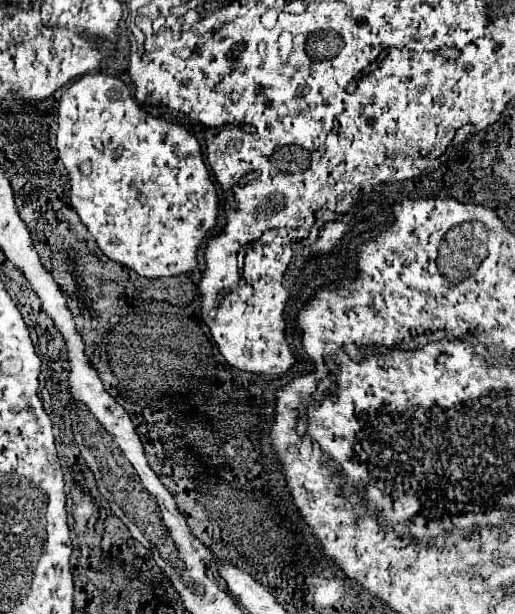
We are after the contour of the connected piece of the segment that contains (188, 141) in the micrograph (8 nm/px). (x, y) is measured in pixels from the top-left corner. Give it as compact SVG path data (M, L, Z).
M82 75L78 77L62 95L60 105L58 105L58 153L60 159L68 171L70 177L70 201L72 207L76 209L76 213L80 215L82 223L88 227L88 231L92 233L92 237L96 239L98 247L102 249L102 253L112 259L118 261L130 269L134 269L138 275L154 279L154 277L172 277L172 275L180 275L184 271L192 271L196 267L196 251L198 245L202 243L202 237L206 235L208 229L214 227L216 223L216 215L218 215L218 199L216 199L216 189L214 183L210 181L208 169L202 161L202 149L200 143L196 141L196 137L186 131L182 125L176 123L168 123L164 119L154 119L152 115L148 115L146 111L138 109L138 103L134 101L134 97L130 97L130 89L116 77L110 75Z

